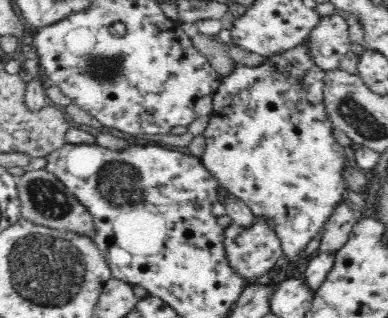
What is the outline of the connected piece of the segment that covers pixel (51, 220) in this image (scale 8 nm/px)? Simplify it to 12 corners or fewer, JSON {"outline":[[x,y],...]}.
{"outline":[[44,169],[17,178],[21,218],[93,238],[86,207]]}

